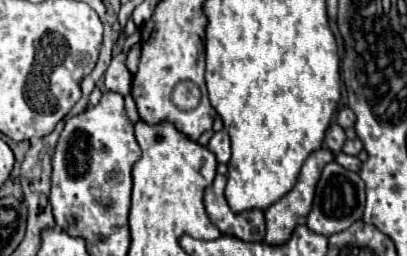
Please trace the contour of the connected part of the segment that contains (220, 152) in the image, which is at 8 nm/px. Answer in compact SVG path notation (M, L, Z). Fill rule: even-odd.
M218 131L212 135L208 149L216 155L218 163L228 163L230 161L230 137L226 131Z

